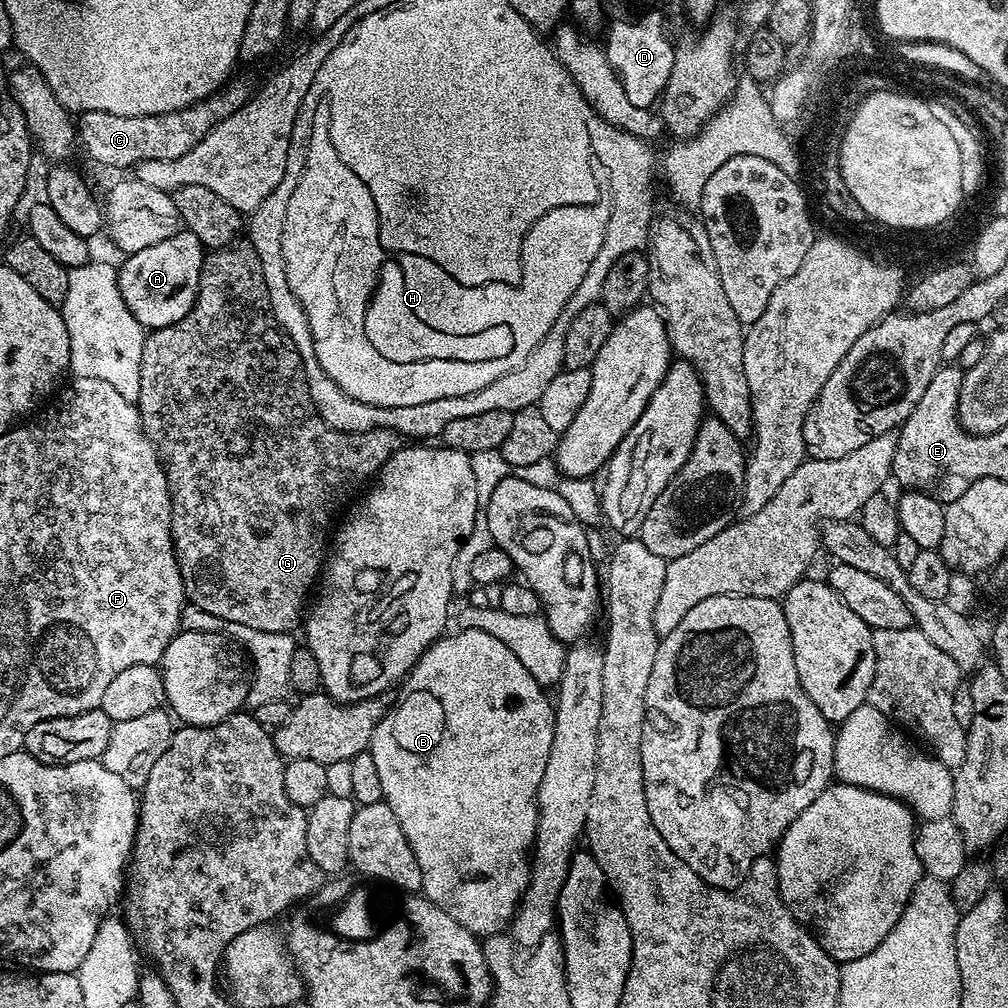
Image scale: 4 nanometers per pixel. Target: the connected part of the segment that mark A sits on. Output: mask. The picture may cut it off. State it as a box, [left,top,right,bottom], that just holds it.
[117,230,206,329]

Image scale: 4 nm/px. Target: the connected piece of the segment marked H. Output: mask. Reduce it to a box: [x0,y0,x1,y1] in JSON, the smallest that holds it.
[282,102,606,406]

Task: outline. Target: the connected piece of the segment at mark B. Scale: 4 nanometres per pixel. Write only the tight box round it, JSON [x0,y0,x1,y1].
[370,628,556,938]

